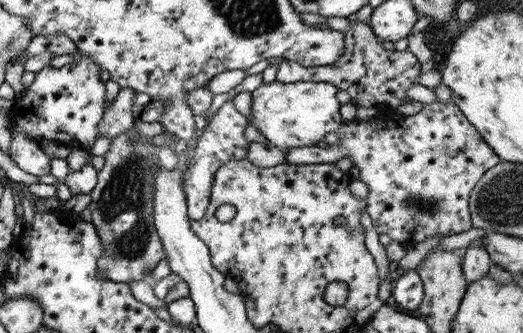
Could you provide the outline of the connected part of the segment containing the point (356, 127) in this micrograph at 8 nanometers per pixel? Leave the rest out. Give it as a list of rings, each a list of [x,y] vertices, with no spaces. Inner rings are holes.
[[[451,101],[422,103],[423,110],[413,116],[404,116],[396,111],[382,111],[369,120],[353,119],[341,122],[337,132],[341,133],[339,144],[329,148],[303,146],[286,152],[285,164],[303,165],[336,163],[348,158],[353,166],[361,169],[359,180],[367,184],[369,196],[366,212],[370,215],[378,235],[387,233],[392,241],[398,241],[408,250],[415,243],[425,241],[432,235],[455,235],[472,227],[469,198],[471,190],[481,176],[501,160],[497,152],[483,139],[463,112]]]

